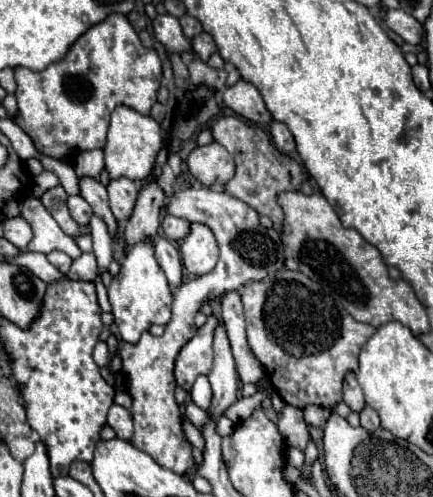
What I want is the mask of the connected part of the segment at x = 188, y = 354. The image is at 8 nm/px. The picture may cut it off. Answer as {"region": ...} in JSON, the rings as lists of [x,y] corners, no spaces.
{"region":[[[209,317],[207,323],[197,331],[197,335],[179,351],[175,361],[175,379],[177,385],[185,391],[191,391],[195,379],[199,375],[209,375],[213,365],[213,329],[217,325],[217,317]]]}

